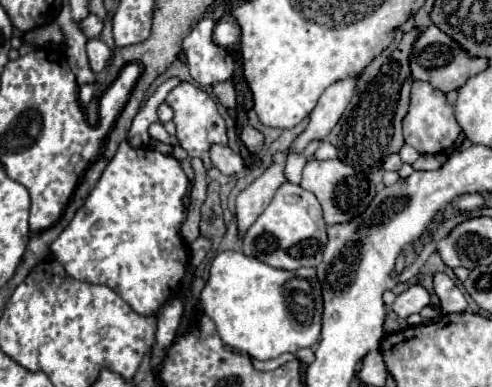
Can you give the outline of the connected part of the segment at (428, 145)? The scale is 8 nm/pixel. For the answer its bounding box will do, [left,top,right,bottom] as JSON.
[402,81,462,153]

